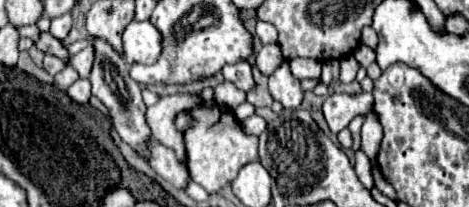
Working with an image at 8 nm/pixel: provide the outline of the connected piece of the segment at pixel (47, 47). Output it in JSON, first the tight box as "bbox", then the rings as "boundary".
{"bbox":[36,33,68,61],"boundary":[[[40,33],[38,41],[36,41],[36,47],[44,53],[50,53],[50,55],[56,55],[56,57],[62,57],[64,61],[68,61],[68,51],[64,49],[62,41],[52,37],[50,33]]]}

